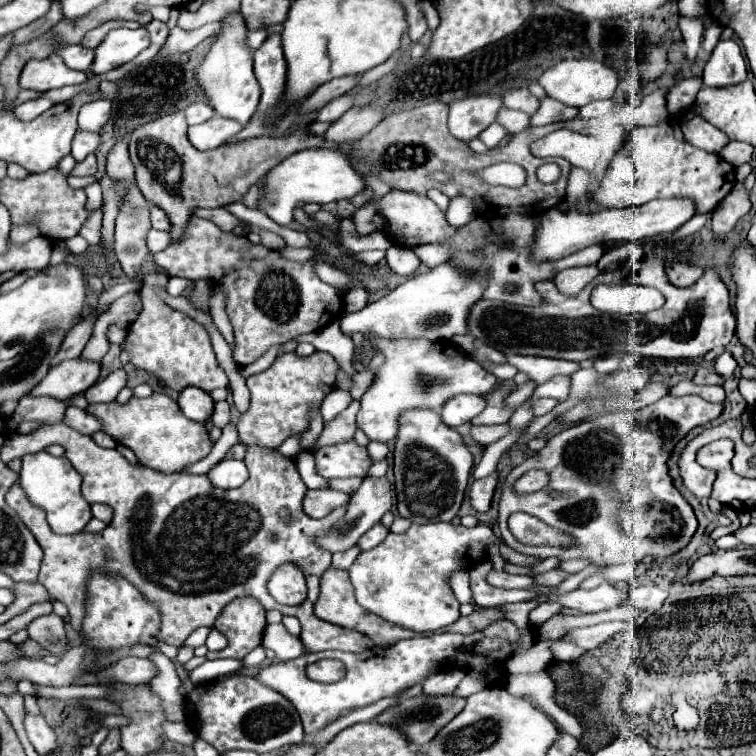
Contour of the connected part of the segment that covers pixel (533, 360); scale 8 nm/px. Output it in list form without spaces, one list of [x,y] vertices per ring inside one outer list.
[[[507,356],[507,362],[519,368],[519,372],[525,372],[529,378],[533,378],[537,384],[547,382],[549,378],[557,374],[571,376],[579,370],[577,362],[571,360],[555,360],[555,358],[543,358],[543,356]]]

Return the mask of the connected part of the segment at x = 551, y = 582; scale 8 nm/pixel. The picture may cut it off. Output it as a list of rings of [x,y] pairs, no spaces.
[[[549,570],[549,572],[545,572],[545,574],[535,576],[535,584],[539,584],[541,588],[545,588],[545,586],[557,586],[557,584],[561,584],[567,576],[569,576],[569,574],[561,572],[561,570]]]

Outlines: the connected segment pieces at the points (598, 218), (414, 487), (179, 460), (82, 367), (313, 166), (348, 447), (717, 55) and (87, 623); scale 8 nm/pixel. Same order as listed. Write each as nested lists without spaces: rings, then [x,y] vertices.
[[[667,198],[667,200],[651,200],[641,206],[631,208],[609,208],[597,214],[581,214],[581,212],[559,212],[549,210],[535,234],[533,256],[535,260],[555,260],[577,252],[579,248],[603,242],[619,242],[619,240],[645,240],[653,236],[669,236],[679,230],[689,218],[697,212],[695,200],[691,198]]]
[[[407,410],[399,416],[399,432],[393,450],[397,510],[415,524],[451,522],[463,502],[473,456],[455,428],[441,422],[435,410]]]
[[[155,392],[149,398],[131,398],[125,406],[117,402],[91,404],[87,412],[99,416],[103,422],[103,432],[113,436],[119,444],[131,448],[139,464],[161,474],[181,472],[187,466],[205,458],[211,450],[211,440],[205,426],[185,416],[181,420],[183,412],[179,404],[163,392]]]
[[[81,358],[65,360],[59,366],[49,368],[47,376],[29,392],[29,396],[51,396],[67,402],[77,394],[83,394],[99,378],[99,364]]]
[[[313,148],[291,154],[287,160],[277,164],[265,182],[265,190],[259,198],[257,208],[263,210],[269,218],[273,218],[277,224],[287,226],[293,222],[293,208],[305,206],[309,202],[315,204],[327,204],[337,202],[341,198],[353,198],[365,188],[363,176],[351,166],[351,160],[341,150],[333,148]]]
[[[355,440],[317,450],[317,474],[327,480],[349,476],[365,478],[369,466],[371,460],[367,456],[367,448],[359,446]]]
[[[721,40],[705,64],[703,84],[709,88],[723,88],[747,80],[747,66],[741,48],[733,40]]]
[[[95,572],[87,586],[87,614],[83,620],[83,640],[93,650],[115,650],[123,646],[141,644],[157,644],[159,632],[159,610],[149,604],[137,588],[133,588],[127,580],[113,580],[107,574]]]

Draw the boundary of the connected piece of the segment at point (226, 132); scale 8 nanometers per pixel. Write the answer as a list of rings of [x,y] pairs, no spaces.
[[[215,116],[203,124],[189,126],[189,142],[197,150],[213,150],[217,146],[223,146],[227,140],[231,140],[241,130],[243,126],[239,122]]]

